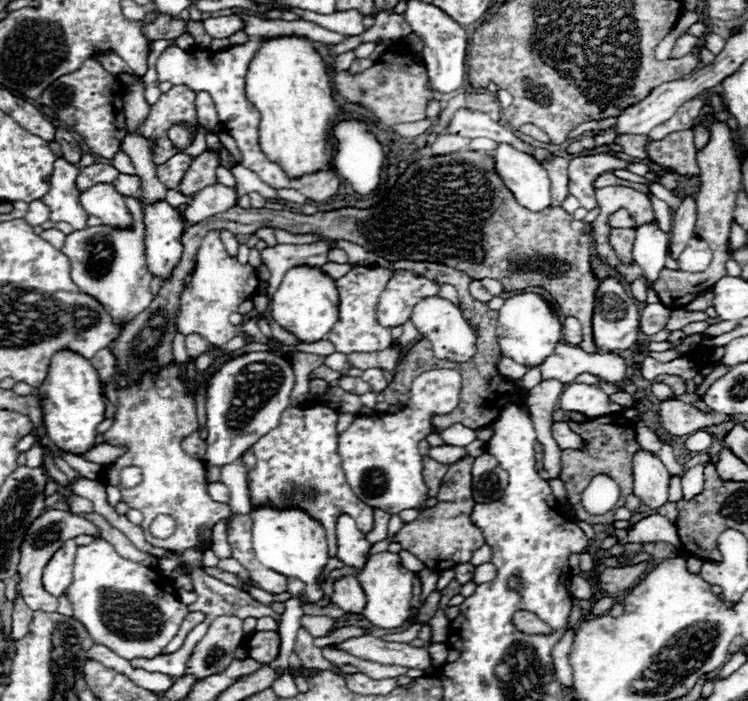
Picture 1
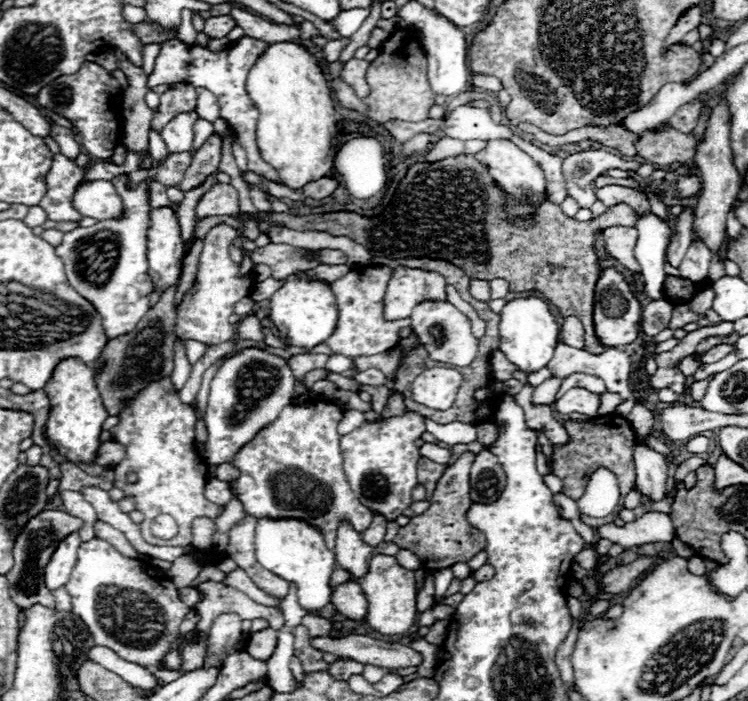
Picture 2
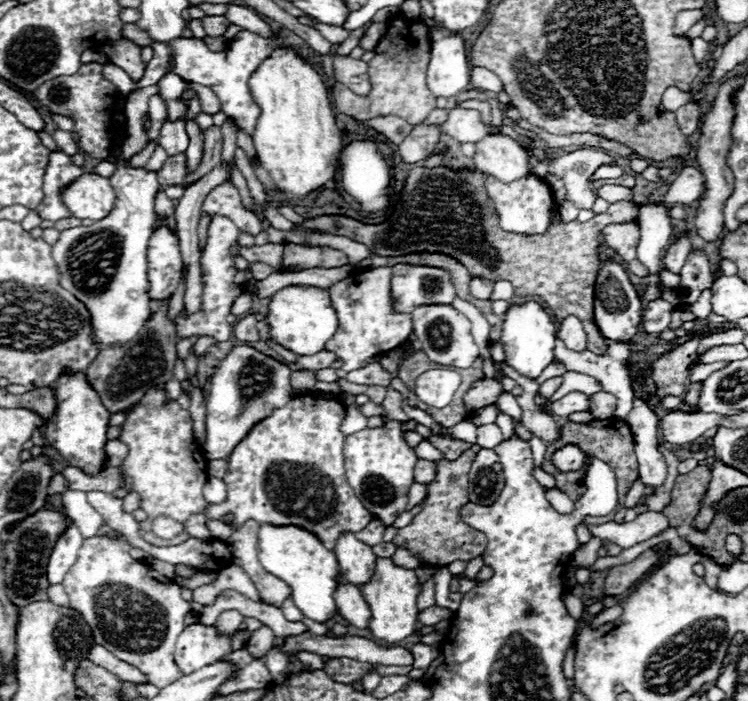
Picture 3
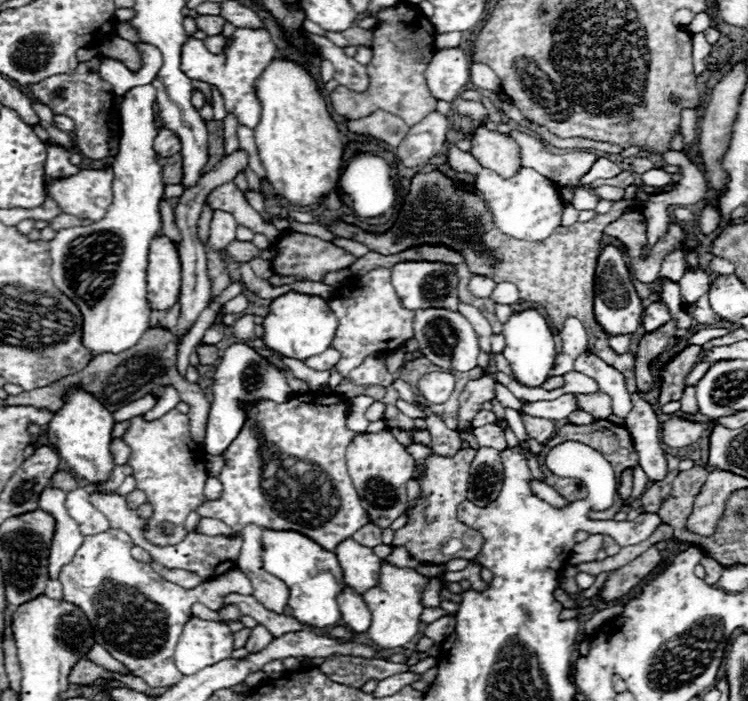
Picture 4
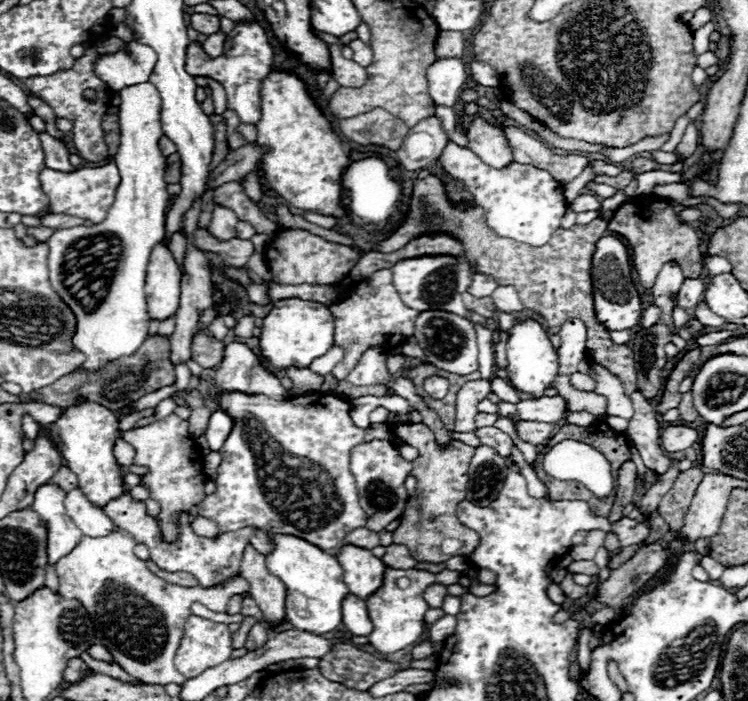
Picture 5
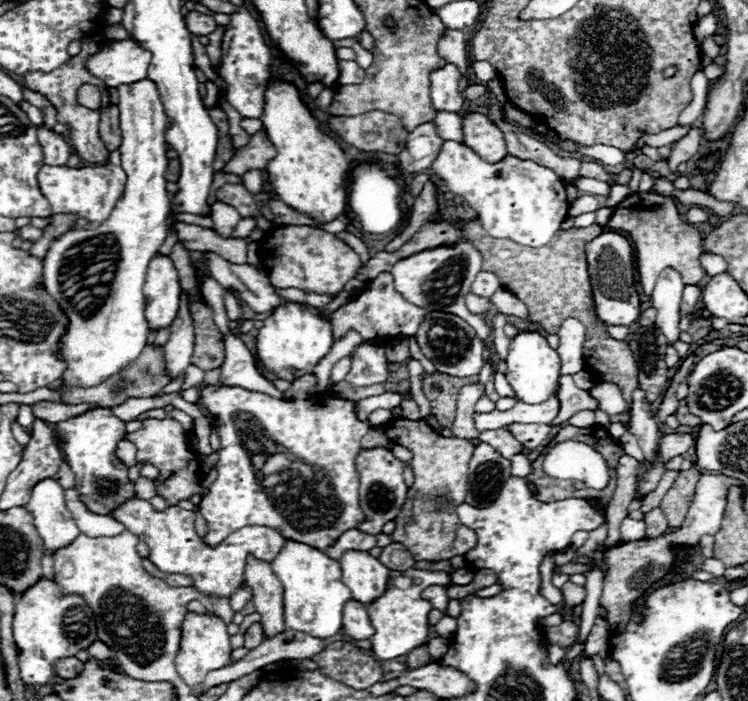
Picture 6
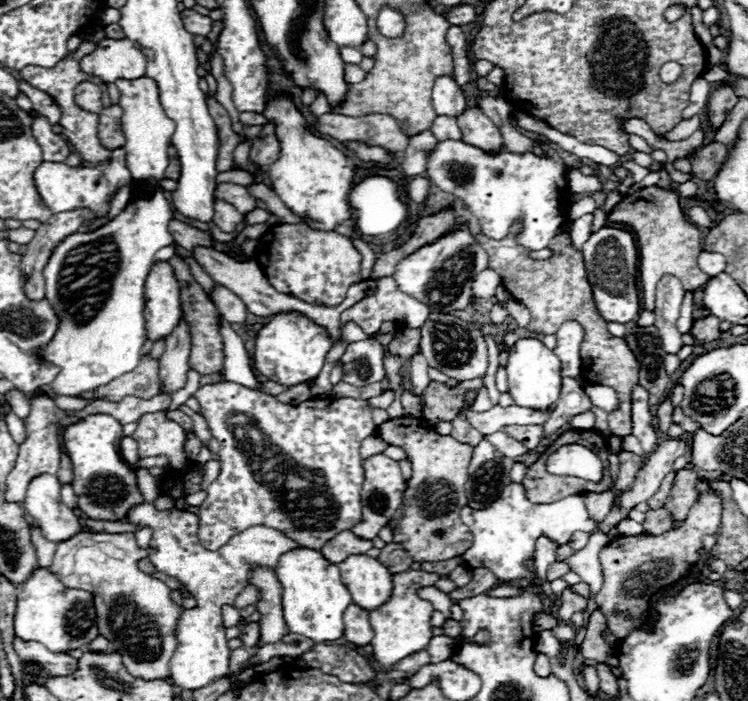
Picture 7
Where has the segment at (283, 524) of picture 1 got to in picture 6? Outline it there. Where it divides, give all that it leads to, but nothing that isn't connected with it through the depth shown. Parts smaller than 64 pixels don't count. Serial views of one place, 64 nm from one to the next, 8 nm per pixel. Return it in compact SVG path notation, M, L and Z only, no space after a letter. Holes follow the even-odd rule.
M286 540L270 566L284 586L286 628L306 632L316 638L330 638L342 630L342 608L352 598L352 594L348 592L348 586L340 580L342 568L336 560L308 544Z

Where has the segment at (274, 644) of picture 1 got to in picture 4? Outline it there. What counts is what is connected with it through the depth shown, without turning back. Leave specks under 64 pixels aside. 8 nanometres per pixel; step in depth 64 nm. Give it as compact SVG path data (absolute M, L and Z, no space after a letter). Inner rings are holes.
M256 626L252 632L250 632L250 638L248 638L248 642L246 642L246 650L250 652L250 654L256 654L256 652L260 652L260 650L264 650L270 642L272 642L272 634L268 632L268 628L264 628L264 626Z

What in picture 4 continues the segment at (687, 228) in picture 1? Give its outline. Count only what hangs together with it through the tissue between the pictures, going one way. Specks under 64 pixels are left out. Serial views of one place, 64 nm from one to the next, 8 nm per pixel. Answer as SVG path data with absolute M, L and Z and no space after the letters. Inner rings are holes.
M676 250L672 254L666 256L666 260L662 262L660 268L660 278L672 278L672 280L680 280L684 274L684 260L686 260L686 252L684 250Z

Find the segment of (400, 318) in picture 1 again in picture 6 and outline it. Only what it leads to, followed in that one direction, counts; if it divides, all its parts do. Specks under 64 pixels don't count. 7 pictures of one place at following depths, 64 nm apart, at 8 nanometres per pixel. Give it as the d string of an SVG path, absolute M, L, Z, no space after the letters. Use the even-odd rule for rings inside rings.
M460 242L456 248L436 248L432 252L420 252L416 256L408 256L394 264L394 288L414 306L424 308L426 312L448 312L460 318L474 318L466 304L464 296L470 292L470 286L476 274L482 270L482 256L468 242Z

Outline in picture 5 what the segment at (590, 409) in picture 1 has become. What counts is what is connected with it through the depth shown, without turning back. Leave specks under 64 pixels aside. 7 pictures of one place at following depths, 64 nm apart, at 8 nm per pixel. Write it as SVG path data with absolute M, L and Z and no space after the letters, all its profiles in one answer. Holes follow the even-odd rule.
M562 396L554 398L540 398L540 400L522 400L516 404L520 420L540 420L540 422L558 422L566 418L568 404Z

